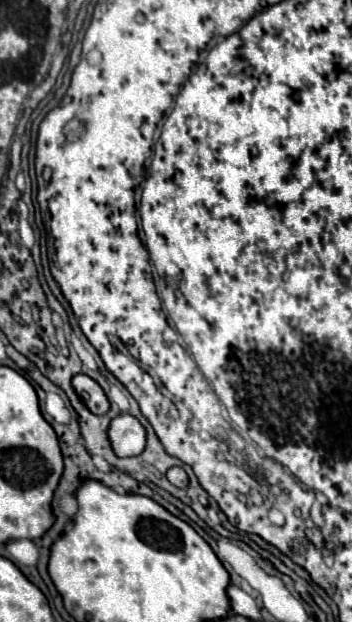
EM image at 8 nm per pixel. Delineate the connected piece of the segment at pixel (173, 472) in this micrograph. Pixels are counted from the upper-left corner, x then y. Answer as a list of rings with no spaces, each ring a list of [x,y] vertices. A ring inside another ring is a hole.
[[[171,467],[171,469],[167,471],[167,479],[169,479],[175,487],[187,487],[187,485],[189,485],[187,473],[185,473],[181,467]]]

